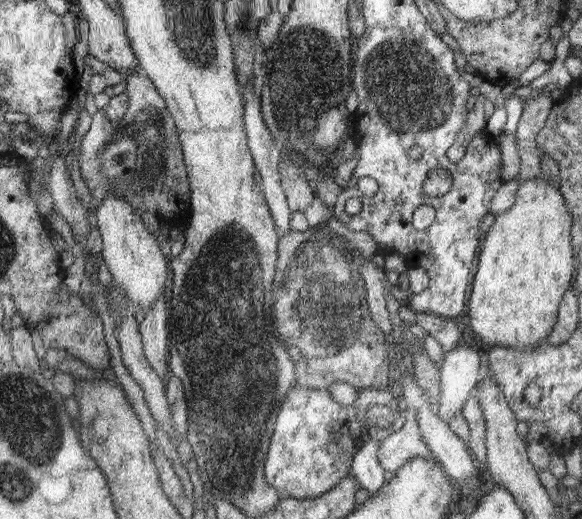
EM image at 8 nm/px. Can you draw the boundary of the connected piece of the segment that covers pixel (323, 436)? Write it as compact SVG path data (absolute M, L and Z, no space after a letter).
M296 384L288 392L276 418L265 476L281 498L321 498L337 486L349 473L349 465L357 453L359 436L351 435L347 425L347 409L332 398L332 393Z

